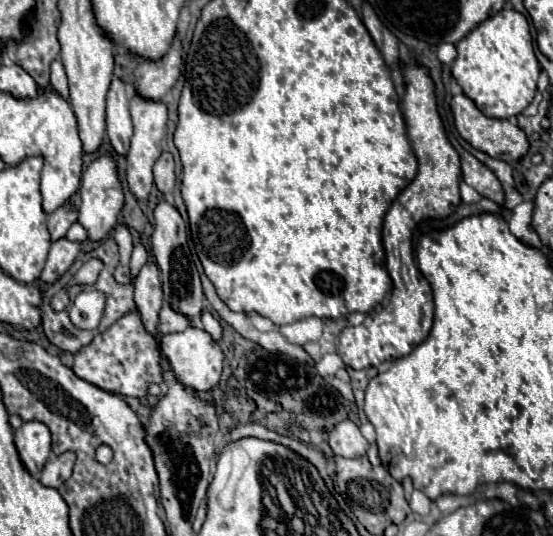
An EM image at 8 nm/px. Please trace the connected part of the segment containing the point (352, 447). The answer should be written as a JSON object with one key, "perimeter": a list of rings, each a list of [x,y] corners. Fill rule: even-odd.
{"perimeter":[[[352,421],[338,423],[338,427],[330,431],[328,445],[334,451],[334,455],[340,457],[360,457],[368,451],[368,441],[362,437],[360,429]]]}

